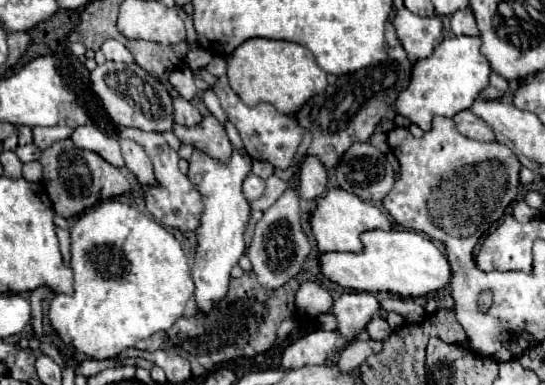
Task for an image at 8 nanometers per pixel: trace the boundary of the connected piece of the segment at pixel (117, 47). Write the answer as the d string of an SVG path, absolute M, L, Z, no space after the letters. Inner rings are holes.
M107 39L101 47L101 51L105 53L107 59L111 61L123 61L123 63L133 63L133 55L129 53L129 49L121 43L121 41L115 41L115 39Z

